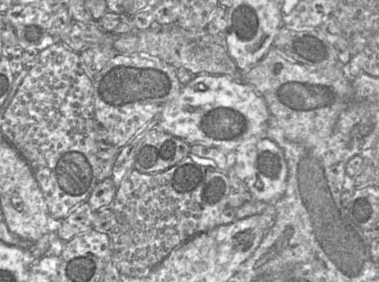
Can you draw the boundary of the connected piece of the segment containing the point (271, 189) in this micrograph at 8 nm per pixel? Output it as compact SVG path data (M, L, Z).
M253 136L245 140L232 153L234 169L248 187L254 201L274 204L284 194L287 186L288 167L283 150L267 136Z

